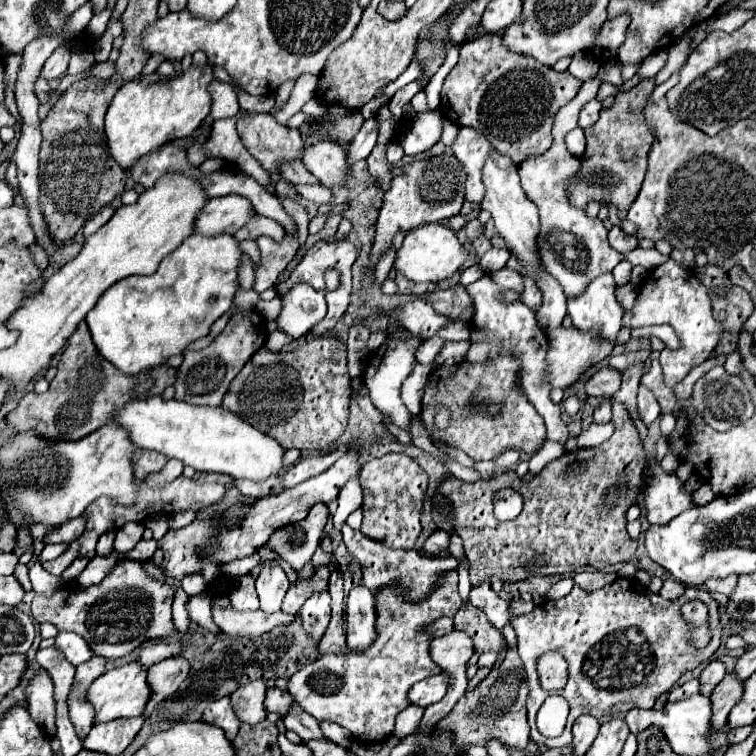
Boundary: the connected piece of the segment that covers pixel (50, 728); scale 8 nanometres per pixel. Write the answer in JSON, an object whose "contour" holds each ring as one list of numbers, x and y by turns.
{"contour":[[40,670,36,678,30,682,26,688,28,694,28,712,32,720,50,736,54,736,56,726,54,726,54,714,56,714,56,704,54,704,54,684,50,682,50,676,46,670]]}

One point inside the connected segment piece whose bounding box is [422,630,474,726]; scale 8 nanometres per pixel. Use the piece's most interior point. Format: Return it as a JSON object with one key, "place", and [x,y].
{"place":[451,652]}

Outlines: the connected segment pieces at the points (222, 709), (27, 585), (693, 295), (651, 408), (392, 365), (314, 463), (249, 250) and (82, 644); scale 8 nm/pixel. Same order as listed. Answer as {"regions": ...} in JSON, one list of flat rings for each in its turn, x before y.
{"regions":[[[220,698,220,700,210,702,202,714,202,722,222,728,230,742,236,738,238,728,240,728,240,720,238,720,238,716,234,716,230,698]],[[18,563,13,573,15,578,22,584,26,592,29,592,32,590,32,586,28,576,28,571,29,569,27,565]],[[668,260,666,264,654,268,640,284,634,306,630,310,624,308,622,328,642,328,652,324,670,324,680,340,678,350,665,348,660,352,659,362,664,384,670,388,685,378,694,366,710,358,722,332,722,326,718,326,718,322,712,318,710,292,706,292,692,270,684,270,682,266,674,264,674,260]],[[640,386,640,390,638,390,638,412,646,426,650,426,660,416,660,406,654,400,654,394,644,386]],[[390,334,386,338,386,342,380,346,380,350,370,358,368,362,368,368,366,368,366,374,364,374,364,386,370,390,370,396,372,396,372,402,376,404,376,408,390,418,392,424,396,424,400,430,408,432,410,434,410,412,406,410,406,406,402,404,402,398,400,398,400,386,404,382,404,378,412,372,414,364,416,364,416,358,414,358,414,350,418,348,418,340,416,338,408,338,408,336,396,336,396,334]],[[342,448,342,450,336,450,336,452,330,452,330,454,324,454,324,456,302,458,298,464,290,466,290,468,280,476,280,486,282,486,282,490,294,488,296,484,300,484,300,482,304,482,304,480,322,474,322,472,328,470,342,454,344,454,344,448]],[[246,240,240,243,240,249,247,253,253,263,253,268,256,269,260,263,260,252,254,240]],[[58,632,56,636,56,648,60,648,66,656,68,662,72,662,74,666,88,662,94,652,90,650,90,646,86,644,86,640,74,632]]]}

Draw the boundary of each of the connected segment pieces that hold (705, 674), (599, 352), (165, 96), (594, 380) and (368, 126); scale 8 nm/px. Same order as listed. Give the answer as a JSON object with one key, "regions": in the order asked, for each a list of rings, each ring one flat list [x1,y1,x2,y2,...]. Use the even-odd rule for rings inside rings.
{"regions":[[[712,660,708,662,708,666,702,670,702,674,698,676,698,682,700,682,700,694,702,696,710,696,712,690,716,688,716,684,724,678,726,670,724,670,724,664,720,660]],[[558,326,556,330,552,330,548,334,548,344,550,344,550,348,546,354,546,362,548,362,546,380,550,384,550,390,570,388,590,366,602,362,614,348,610,344,602,344,602,340,598,340,598,336,590,336,590,332,578,332,574,326,572,328]],[[190,66,184,74,168,78,168,80,158,80,158,74,150,74,150,76,142,76,140,80,132,80,126,82,114,96,114,100,110,102,110,108,106,112,106,142,110,148,112,158,124,168,132,168,134,162,138,162,142,156,154,152,156,148,172,142,172,140,180,140,180,138,188,138,202,122,204,118,210,114,210,94,206,90,208,82,212,82,212,66]],[[606,366,602,370,598,370,586,384,586,394,588,396,602,396,602,398,608,398,608,396,614,396,620,388,620,372]],[[372,116,364,120,354,142,348,146,348,164,354,164,356,160,366,158,372,152,376,138,378,138,378,126,376,126,376,116]]]}

